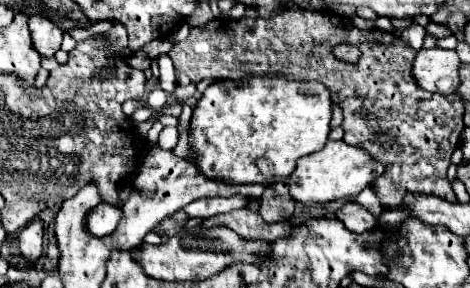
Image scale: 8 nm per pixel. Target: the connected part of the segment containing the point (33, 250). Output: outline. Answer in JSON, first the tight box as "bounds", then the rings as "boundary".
{"bounds":[19,220,43,262],"boundary":[[[33,220],[19,234],[19,256],[23,262],[35,262],[43,252],[43,222]]]}

